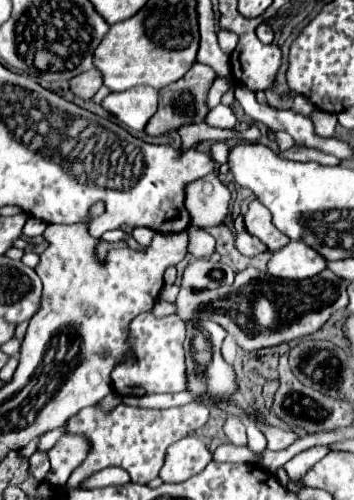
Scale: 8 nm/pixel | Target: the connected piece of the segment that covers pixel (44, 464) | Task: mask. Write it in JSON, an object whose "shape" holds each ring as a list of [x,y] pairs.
{"shape":[[[35,452],[29,458],[29,474],[35,480],[45,480],[45,474],[49,472],[49,458],[45,452]]]}

